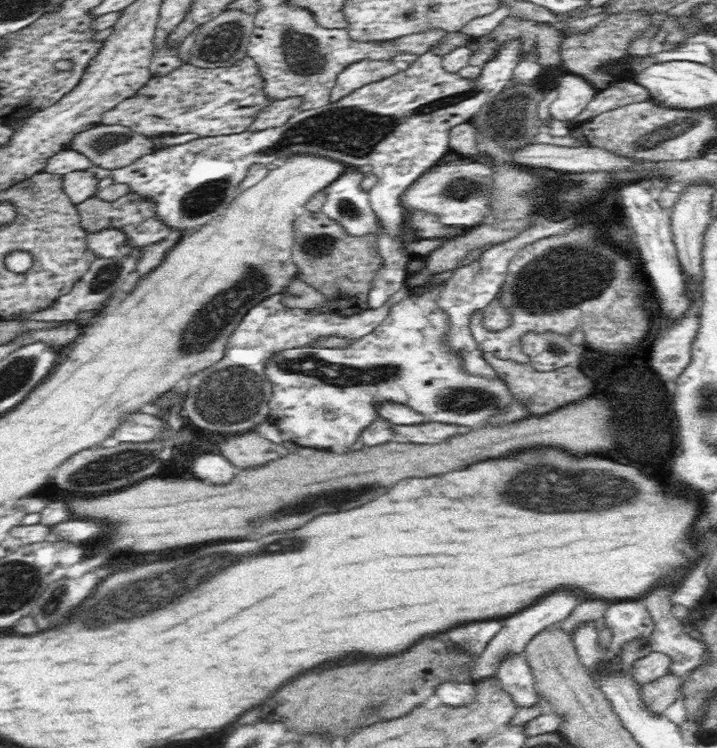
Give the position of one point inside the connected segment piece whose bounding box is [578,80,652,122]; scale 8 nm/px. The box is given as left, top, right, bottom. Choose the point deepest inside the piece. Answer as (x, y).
(625, 92)

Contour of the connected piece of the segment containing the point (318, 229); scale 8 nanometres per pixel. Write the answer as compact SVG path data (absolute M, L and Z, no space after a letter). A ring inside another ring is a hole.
M306 212L304 216L296 218L294 236L296 240L292 246L292 258L298 266L298 280L332 298L332 310L312 310L308 314L328 312L332 316L354 316L364 312L368 292L374 286L374 278L384 268L384 258L380 256L376 238L350 238L336 222L326 218L324 212Z

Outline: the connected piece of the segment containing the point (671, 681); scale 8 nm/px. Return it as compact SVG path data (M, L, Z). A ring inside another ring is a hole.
M664 674L652 682L646 682L642 686L642 696L646 706L660 716L664 708L672 706L676 700L682 698L682 684L684 684L684 678L676 674Z

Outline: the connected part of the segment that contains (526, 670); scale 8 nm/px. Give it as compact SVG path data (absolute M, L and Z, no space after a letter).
M510 652L502 656L496 666L496 676L500 678L502 688L512 696L512 702L518 708L532 708L540 700L536 692L536 678L524 654Z

